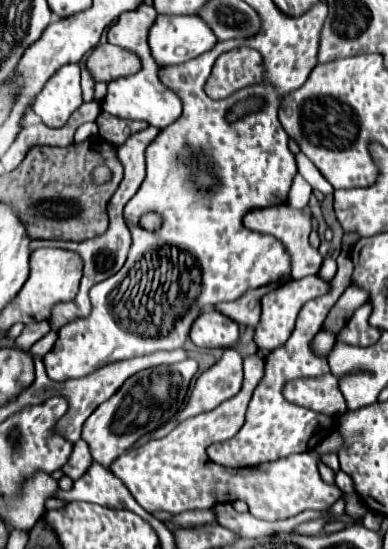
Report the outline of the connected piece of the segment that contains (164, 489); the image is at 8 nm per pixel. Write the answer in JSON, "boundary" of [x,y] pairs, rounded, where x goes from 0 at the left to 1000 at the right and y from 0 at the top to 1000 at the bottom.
{"boundary":[[[665,645],[629,652],[629,699],[608,721],[588,725],[541,750],[521,750],[500,761],[464,769],[433,794],[412,801],[387,801],[361,816],[330,820],[325,827],[314,827],[314,834],[299,834],[284,845],[284,856],[330,885],[356,918],[381,933],[428,929],[438,936],[464,936],[474,929],[546,925],[567,914],[629,911],[649,940],[711,951],[753,944],[784,929],[825,933],[851,925],[881,903],[881,896],[866,882],[840,882],[825,871],[820,843],[830,827],[814,820],[608,856],[562,849],[536,834],[531,816],[546,805],[598,798],[619,783],[634,740],[644,732],[644,718],[655,714],[675,685],[680,656]]]}

